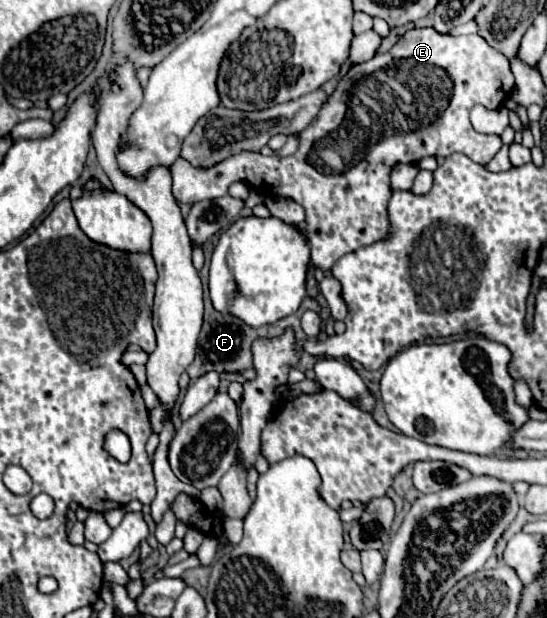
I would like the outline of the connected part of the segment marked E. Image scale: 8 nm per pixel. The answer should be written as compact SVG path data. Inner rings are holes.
M435 29L407 31L401 41L387 53L379 53L373 61L353 67L337 87L337 93L323 105L317 121L299 133L299 149L289 157L239 153L225 161L203 169L193 167L185 159L177 159L169 171L173 177L173 197L179 203L193 205L203 199L217 199L227 195L227 189L235 181L243 181L259 193L293 199L305 209L307 237L311 245L311 259L315 267L329 271L331 265L345 253L357 251L363 245L383 241L391 233L387 203L391 197L389 173L397 163L417 163L423 157L449 157L451 153L463 153L479 165L489 163L501 149L501 137L477 133L469 121L473 105L481 103L487 109L499 109L513 91L513 73L509 61L489 47L479 35L451 37L441 35Z

